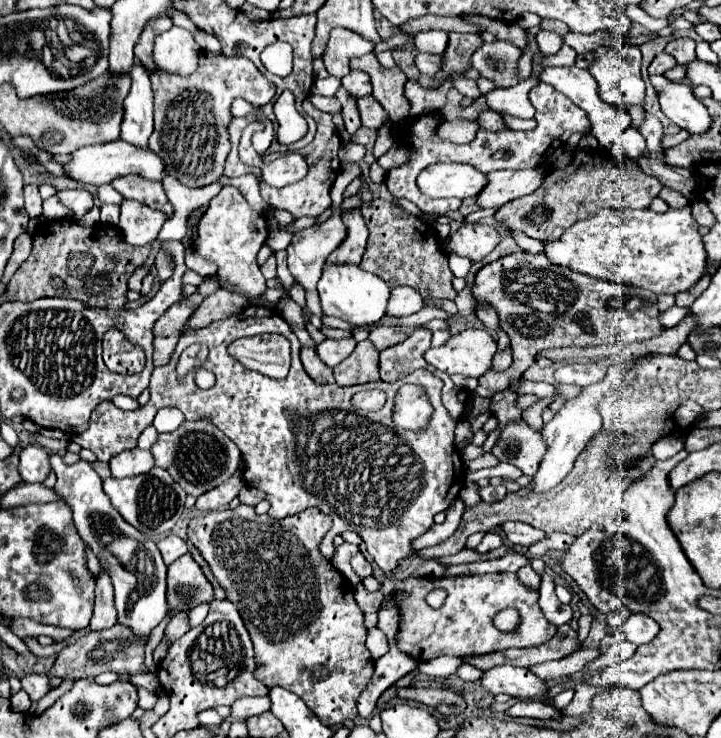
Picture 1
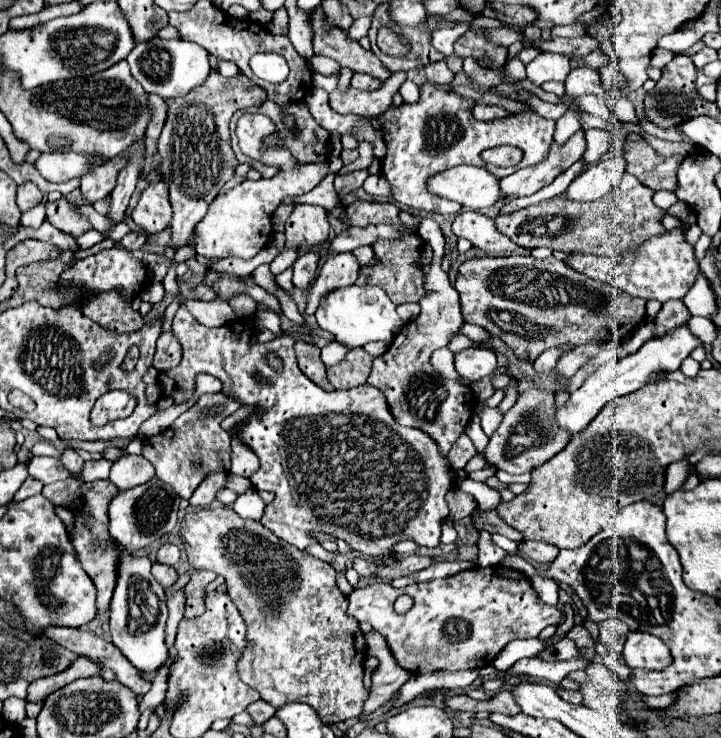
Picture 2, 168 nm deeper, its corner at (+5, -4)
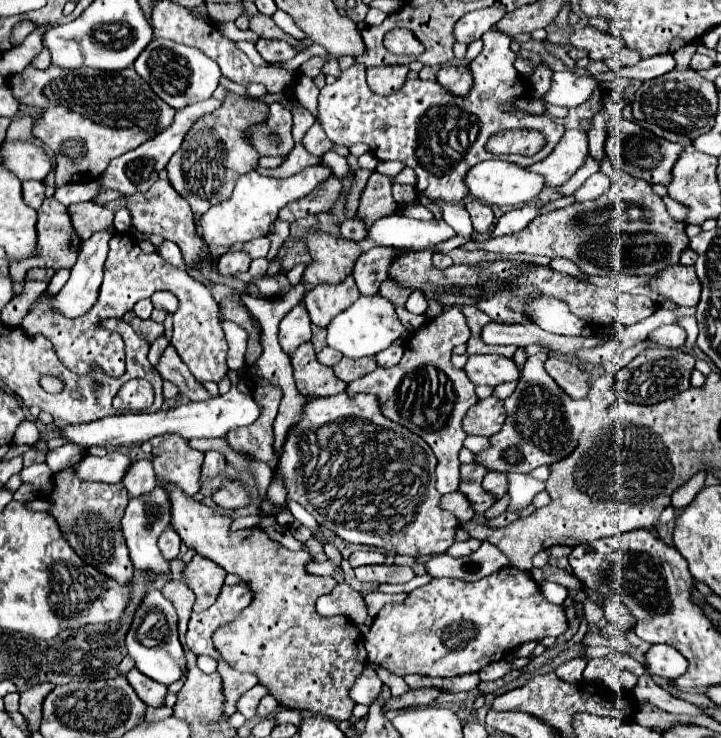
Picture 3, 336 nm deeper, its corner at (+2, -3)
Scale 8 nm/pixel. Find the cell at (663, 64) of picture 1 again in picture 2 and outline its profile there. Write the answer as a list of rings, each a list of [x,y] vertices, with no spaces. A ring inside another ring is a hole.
[[[656,48],[656,50],[654,50],[654,54],[652,54],[650,64],[652,64],[654,68],[664,68],[672,58],[674,58],[674,52],[664,50],[664,48]]]

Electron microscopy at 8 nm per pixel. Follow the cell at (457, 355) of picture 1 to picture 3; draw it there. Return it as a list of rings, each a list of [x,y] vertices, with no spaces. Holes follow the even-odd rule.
[[[469,355],[465,373],[475,385],[501,385],[505,381],[517,381],[519,371],[513,359],[501,355]]]

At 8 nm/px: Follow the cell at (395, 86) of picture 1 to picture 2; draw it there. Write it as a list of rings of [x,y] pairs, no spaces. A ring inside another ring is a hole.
[[[320,4],[310,10],[310,26],[314,32],[314,54],[330,56],[340,66],[346,66],[354,72],[370,74],[382,82],[390,78],[390,72],[382,66],[382,62],[370,50],[364,50],[356,40],[348,40],[348,36],[344,36],[344,30],[324,28],[324,12]]]

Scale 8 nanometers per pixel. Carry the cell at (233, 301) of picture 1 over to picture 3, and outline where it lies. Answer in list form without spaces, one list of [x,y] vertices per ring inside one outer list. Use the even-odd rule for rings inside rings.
[[[245,251],[225,253],[217,263],[217,271],[221,277],[235,277],[237,273],[245,273],[251,263],[251,257]]]

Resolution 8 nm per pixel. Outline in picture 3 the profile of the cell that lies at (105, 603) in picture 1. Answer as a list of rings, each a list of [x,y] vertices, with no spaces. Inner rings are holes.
[[[71,469],[59,471],[53,481],[55,487],[51,495],[47,495],[47,499],[53,503],[49,513],[57,519],[63,537],[85,563],[93,565],[103,575],[115,579],[119,585],[127,585],[133,577],[133,565],[119,527],[129,501],[129,493],[123,483],[83,483],[75,479],[75,475],[71,475]]]

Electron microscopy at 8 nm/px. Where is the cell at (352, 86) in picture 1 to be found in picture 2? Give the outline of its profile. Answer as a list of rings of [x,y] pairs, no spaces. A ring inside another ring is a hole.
[[[354,74],[352,86],[360,88],[360,90],[378,90],[382,86],[382,82],[376,80],[374,76],[368,76],[368,74]]]

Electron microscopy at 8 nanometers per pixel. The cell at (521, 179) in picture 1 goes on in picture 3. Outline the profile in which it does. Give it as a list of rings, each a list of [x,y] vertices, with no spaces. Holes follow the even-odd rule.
[[[565,131],[551,155],[529,165],[527,171],[543,175],[545,187],[559,187],[583,165],[587,151],[587,135],[583,131]]]

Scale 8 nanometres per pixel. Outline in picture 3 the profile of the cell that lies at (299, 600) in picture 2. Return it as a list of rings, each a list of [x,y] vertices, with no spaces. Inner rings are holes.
[[[167,485],[167,489],[171,491],[173,507],[171,527],[183,543],[227,573],[237,575],[253,593],[251,603],[239,613],[235,623],[215,631],[215,649],[233,669],[257,675],[259,685],[267,687],[281,707],[311,711],[333,721],[349,719],[355,707],[349,691],[367,665],[365,639],[345,615],[321,617],[315,609],[315,601],[331,593],[337,581],[307,573],[305,567],[313,561],[311,553],[283,547],[261,527],[233,531],[231,517],[215,513],[215,509],[183,495],[177,487]]]

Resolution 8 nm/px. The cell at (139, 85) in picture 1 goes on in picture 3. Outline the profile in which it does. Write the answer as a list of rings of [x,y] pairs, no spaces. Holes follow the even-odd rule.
[[[107,229],[107,231],[99,231],[95,233],[93,237],[89,237],[87,241],[81,243],[81,251],[79,251],[79,259],[77,263],[71,267],[71,277],[69,281],[65,283],[65,287],[55,295],[55,303],[53,307],[59,309],[63,315],[67,317],[79,317],[79,315],[85,315],[91,305],[95,303],[97,299],[97,293],[99,293],[99,285],[101,285],[101,279],[103,279],[103,265],[105,265],[105,259],[107,259],[107,251],[109,251],[109,239],[115,235],[117,231],[113,229]]]

